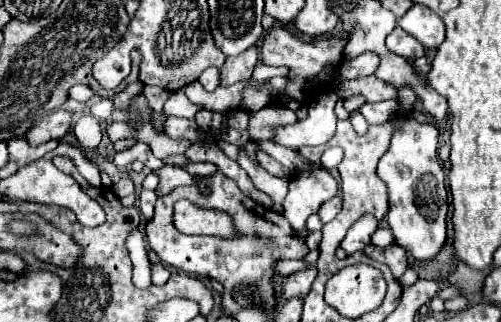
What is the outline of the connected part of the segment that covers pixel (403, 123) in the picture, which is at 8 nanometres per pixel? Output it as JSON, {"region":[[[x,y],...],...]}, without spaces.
{"region":[[[398,111],[394,119],[394,135],[390,141],[388,151],[380,159],[378,177],[384,179],[388,187],[388,215],[386,221],[394,233],[394,239],[400,247],[410,251],[416,259],[430,259],[434,257],[446,239],[446,185],[444,185],[444,169],[438,161],[438,129],[432,123],[418,123],[412,117],[412,111]]]}

